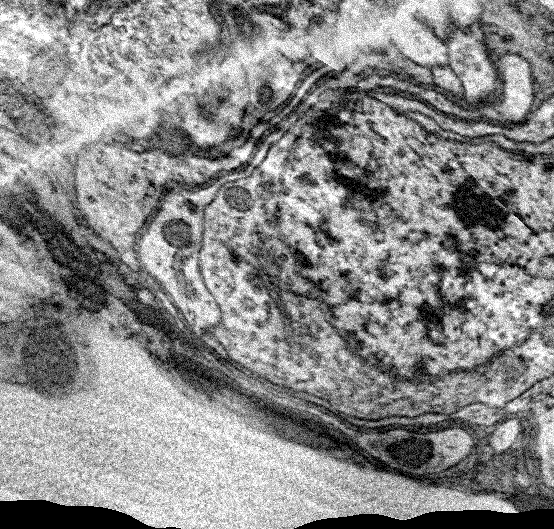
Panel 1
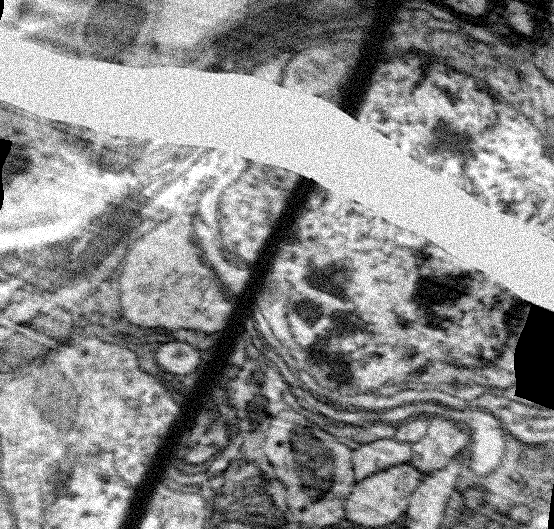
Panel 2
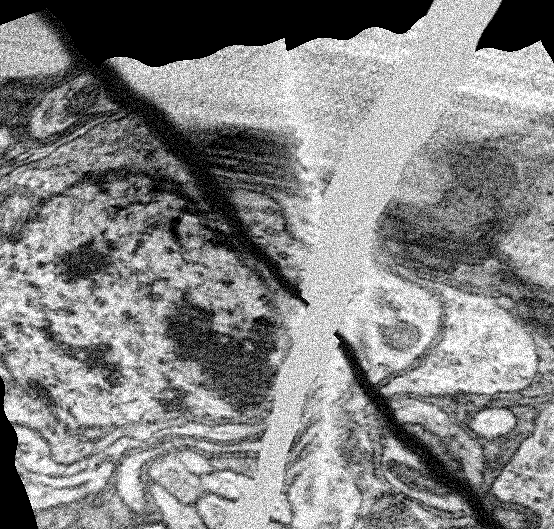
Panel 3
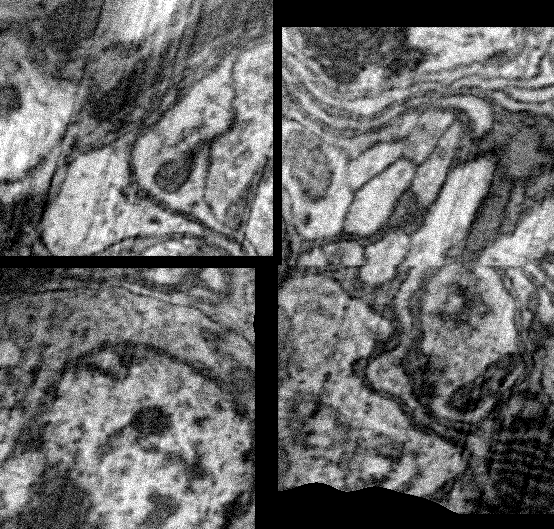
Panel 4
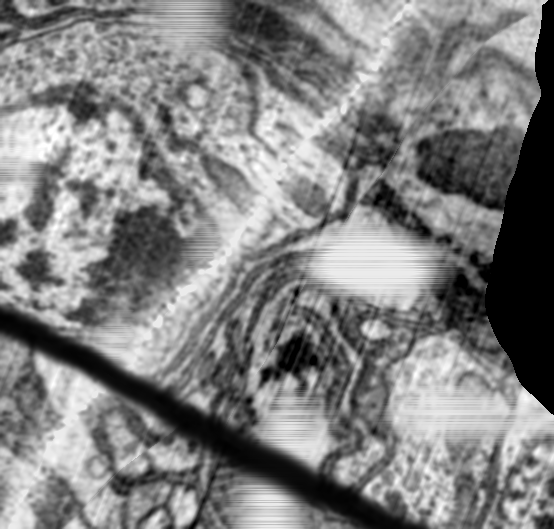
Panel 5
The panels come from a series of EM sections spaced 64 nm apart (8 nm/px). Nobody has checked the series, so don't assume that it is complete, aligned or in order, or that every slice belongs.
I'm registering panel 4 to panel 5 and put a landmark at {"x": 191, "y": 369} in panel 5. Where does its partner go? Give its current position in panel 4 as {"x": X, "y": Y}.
{"x": 300, "y": 97}

